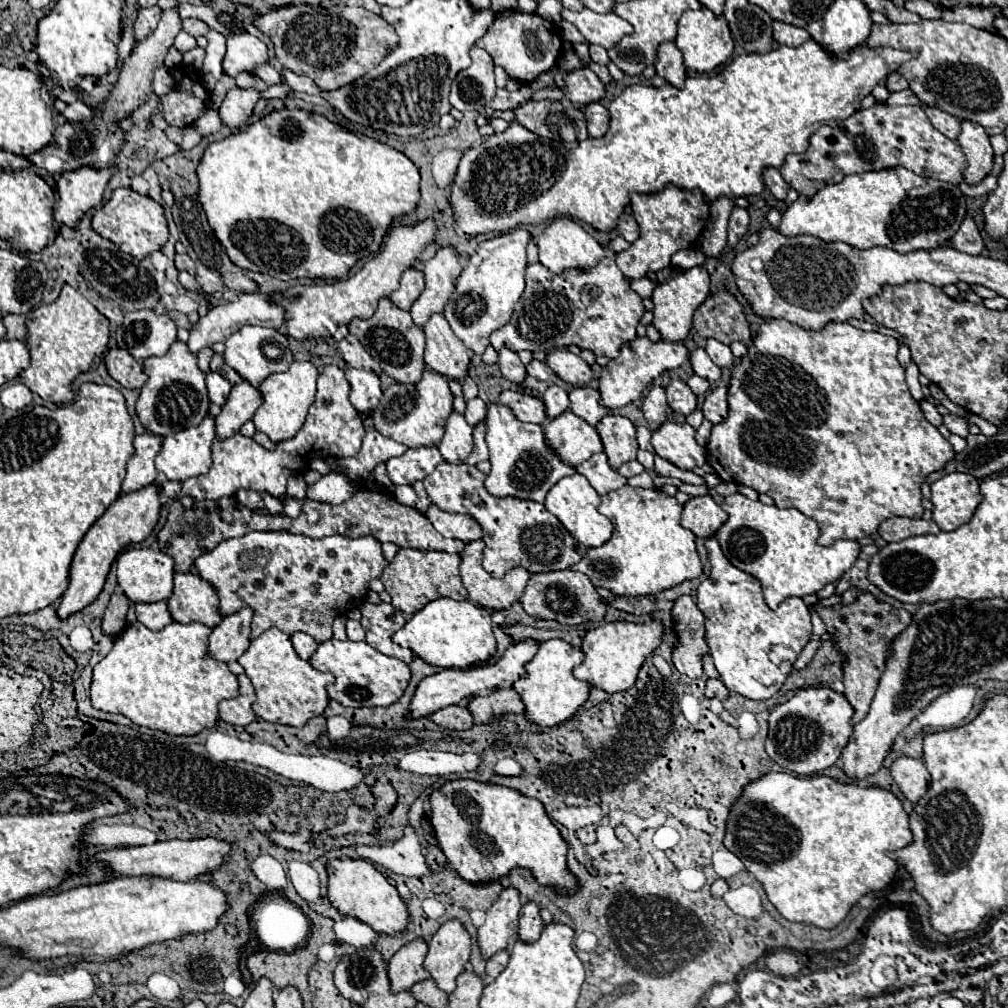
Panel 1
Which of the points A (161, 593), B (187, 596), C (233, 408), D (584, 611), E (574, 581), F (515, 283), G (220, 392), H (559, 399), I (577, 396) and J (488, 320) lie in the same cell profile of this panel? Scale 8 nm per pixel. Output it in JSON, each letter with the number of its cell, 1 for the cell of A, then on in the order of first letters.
{"A":1,"B":2,"C":3,"D":4,"E":4,"F":5,"G":6,"H":7,"I":8,"J":5}

